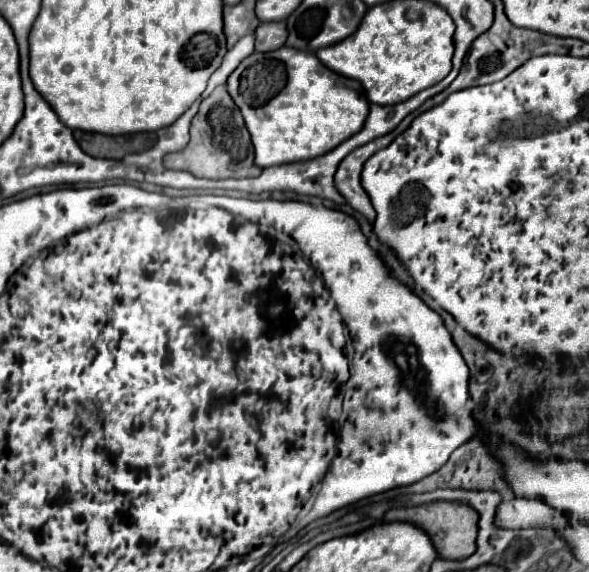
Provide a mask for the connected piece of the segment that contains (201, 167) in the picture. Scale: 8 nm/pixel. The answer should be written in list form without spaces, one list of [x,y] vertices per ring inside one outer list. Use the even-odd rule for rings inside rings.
[[[217,86],[209,98],[201,102],[197,116],[191,122],[191,140],[185,150],[165,156],[169,170],[187,170],[197,178],[249,178],[259,176],[261,168],[253,162],[253,144],[243,122],[243,116],[225,86]]]

